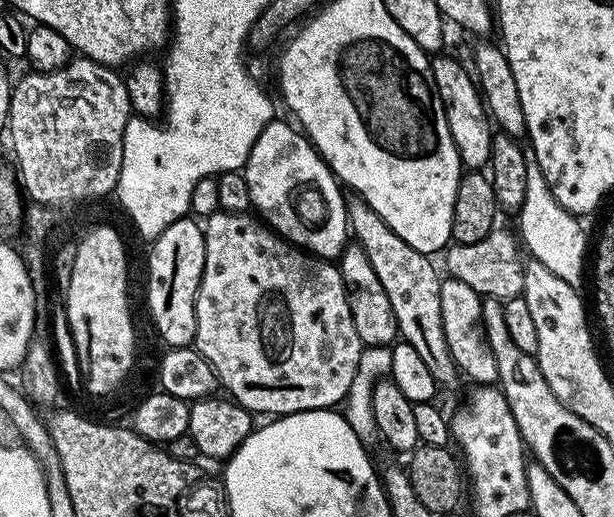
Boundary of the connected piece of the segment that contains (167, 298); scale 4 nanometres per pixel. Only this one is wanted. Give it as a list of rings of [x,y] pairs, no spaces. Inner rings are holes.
[[[186,216],[168,225],[151,242],[152,249],[148,259],[148,305],[158,335],[166,342],[167,348],[189,347],[193,344],[196,333],[195,297],[204,271],[205,240],[203,226],[195,218]]]

